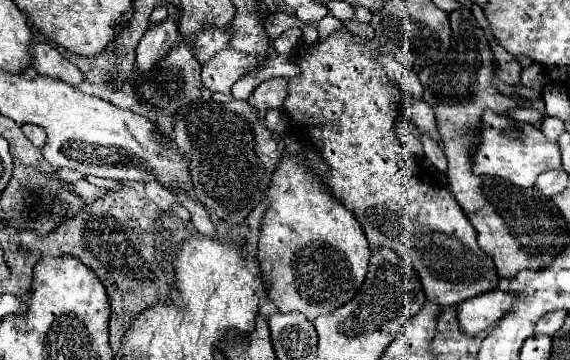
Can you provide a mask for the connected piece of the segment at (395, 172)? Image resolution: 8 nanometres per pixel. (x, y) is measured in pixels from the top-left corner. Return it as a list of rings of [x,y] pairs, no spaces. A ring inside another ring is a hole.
[[[340,29],[340,31],[332,33],[332,35],[328,35],[326,41],[318,41],[316,45],[302,45],[302,47],[296,51],[294,63],[300,67],[302,73],[300,73],[298,77],[290,79],[290,83],[288,83],[288,97],[286,97],[286,101],[284,101],[284,109],[286,109],[286,113],[290,115],[292,123],[294,123],[296,127],[302,125],[302,133],[308,135],[308,137],[312,139],[312,143],[318,145],[320,155],[324,157],[324,161],[326,161],[328,167],[330,167],[330,173],[324,177],[326,185],[330,187],[332,195],[336,195],[336,199],[340,199],[350,211],[356,213],[358,221],[362,223],[362,227],[364,227],[364,231],[366,231],[366,237],[368,237],[370,245],[372,245],[372,247],[390,247],[390,249],[398,251],[406,261],[410,261],[410,265],[414,265],[416,271],[420,273],[422,285],[424,285],[424,291],[426,291],[426,299],[428,299],[428,301],[434,301],[434,303],[438,303],[438,305],[442,305],[442,307],[446,307],[446,305],[458,305],[458,303],[462,303],[462,301],[466,301],[466,299],[470,299],[470,297],[474,297],[474,295],[482,295],[482,293],[488,293],[488,291],[496,291],[500,277],[498,277],[498,273],[496,273],[496,269],[494,269],[494,261],[478,247],[476,229],[470,225],[470,221],[466,221],[466,213],[462,213],[462,207],[460,207],[458,201],[448,193],[448,189],[442,187],[442,185],[438,185],[438,183],[432,179],[432,175],[418,165],[416,157],[412,159],[412,155],[406,153],[406,149],[402,147],[402,143],[400,143],[400,139],[398,139],[398,135],[396,135],[396,131],[394,131],[394,109],[392,109],[392,105],[400,103],[402,91],[400,91],[398,83],[394,83],[394,81],[388,79],[386,71],[382,69],[382,65],[378,65],[378,63],[374,61],[372,53],[370,53],[364,45],[360,45],[360,43],[352,37],[350,31]]]

